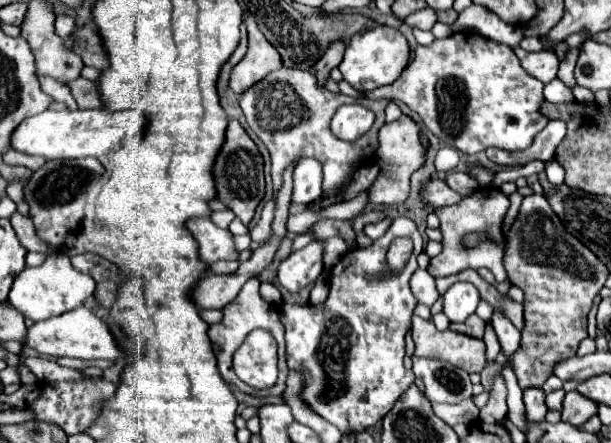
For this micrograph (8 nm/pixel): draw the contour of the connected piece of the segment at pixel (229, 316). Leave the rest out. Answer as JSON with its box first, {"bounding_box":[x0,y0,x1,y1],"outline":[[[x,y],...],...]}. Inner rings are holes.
{"bounding_box":[209,278,287,396],"outline":[[[253,278],[249,282],[245,282],[245,286],[241,288],[241,292],[237,294],[237,298],[233,302],[229,302],[229,306],[223,308],[223,320],[219,324],[213,324],[209,328],[209,338],[213,342],[213,352],[217,356],[217,364],[219,364],[219,372],[223,376],[225,382],[229,384],[235,384],[241,392],[245,394],[251,394],[251,396],[281,396],[283,390],[285,390],[285,380],[287,380],[287,359],[286,359],[286,341],[285,330],[283,330],[283,324],[279,322],[279,314],[275,308],[271,308],[261,296],[259,296],[259,278]],[[255,328],[265,328],[269,330],[275,338],[277,344],[279,344],[279,378],[275,382],[275,386],[271,386],[269,390],[255,390],[251,386],[247,386],[245,382],[241,382],[237,378],[237,374],[233,372],[233,366],[231,366],[231,360],[233,360],[233,352],[243,344],[245,336],[255,330]]]}

